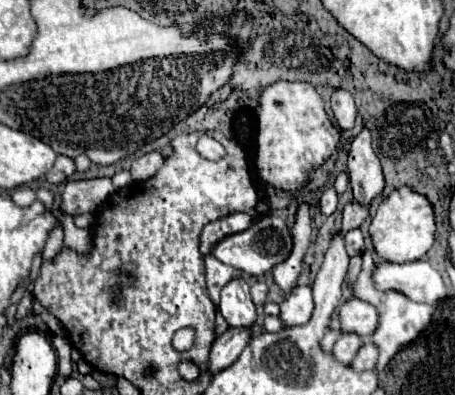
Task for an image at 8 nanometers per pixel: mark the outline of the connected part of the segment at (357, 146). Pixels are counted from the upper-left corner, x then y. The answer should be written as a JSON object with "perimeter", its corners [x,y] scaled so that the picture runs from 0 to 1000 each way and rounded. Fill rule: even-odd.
{"perimeter":[[[796,324],[791,339],[774,349],[760,415],[765,415],[769,471],[778,481],[778,506],[800,522],[813,522],[818,501],[831,496],[844,476],[840,420],[818,375],[813,329]]]}

